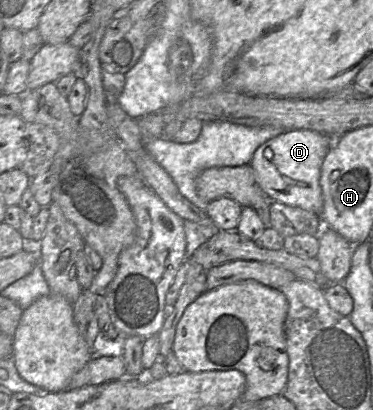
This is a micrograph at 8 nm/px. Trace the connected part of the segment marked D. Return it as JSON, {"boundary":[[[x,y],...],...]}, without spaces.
{"boundary":[[[307,129],[288,130],[260,145],[249,165],[259,187],[272,201],[319,215],[323,207],[321,167],[331,148],[332,138],[327,134]]]}

